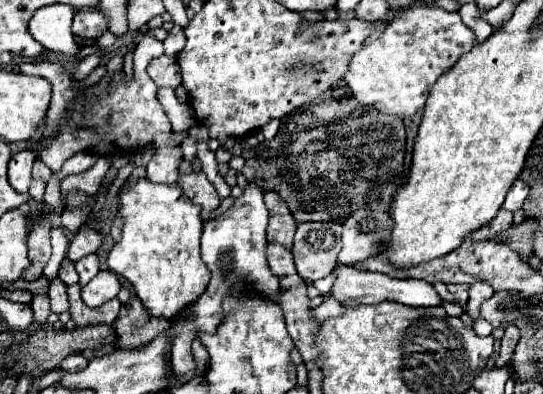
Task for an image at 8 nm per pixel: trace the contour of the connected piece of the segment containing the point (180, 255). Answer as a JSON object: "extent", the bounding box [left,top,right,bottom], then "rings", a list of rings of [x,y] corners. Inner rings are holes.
{"extent":[107,177,211,319],"rings":[[[141,177],[137,181],[127,179],[119,189],[119,215],[123,227],[121,227],[121,239],[115,241],[113,249],[109,251],[107,265],[113,273],[125,277],[133,285],[135,295],[155,317],[171,319],[181,307],[195,303],[195,299],[205,291],[209,283],[211,273],[199,255],[199,239],[203,231],[203,221],[199,211],[201,207],[189,203],[183,197],[179,185],[151,183],[147,177]]]}

